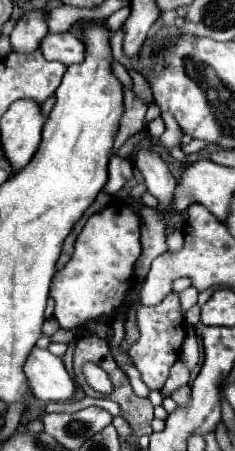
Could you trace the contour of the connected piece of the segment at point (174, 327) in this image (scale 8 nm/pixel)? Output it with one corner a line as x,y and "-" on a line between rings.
171,292
161,304
157,306
141,306
137,310
137,324
139,324
139,340
131,346
129,356
135,362
137,370
141,372
141,380
149,386
149,390
161,390
165,380
169,378
169,370
173,362
181,354
181,344
185,340
185,318
181,312
179,294

